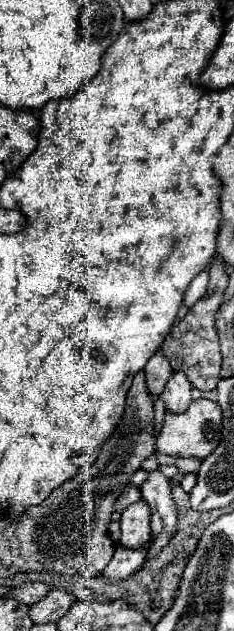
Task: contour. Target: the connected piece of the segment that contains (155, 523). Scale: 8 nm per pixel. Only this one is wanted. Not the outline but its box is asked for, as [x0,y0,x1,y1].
[141,471,177,561]

